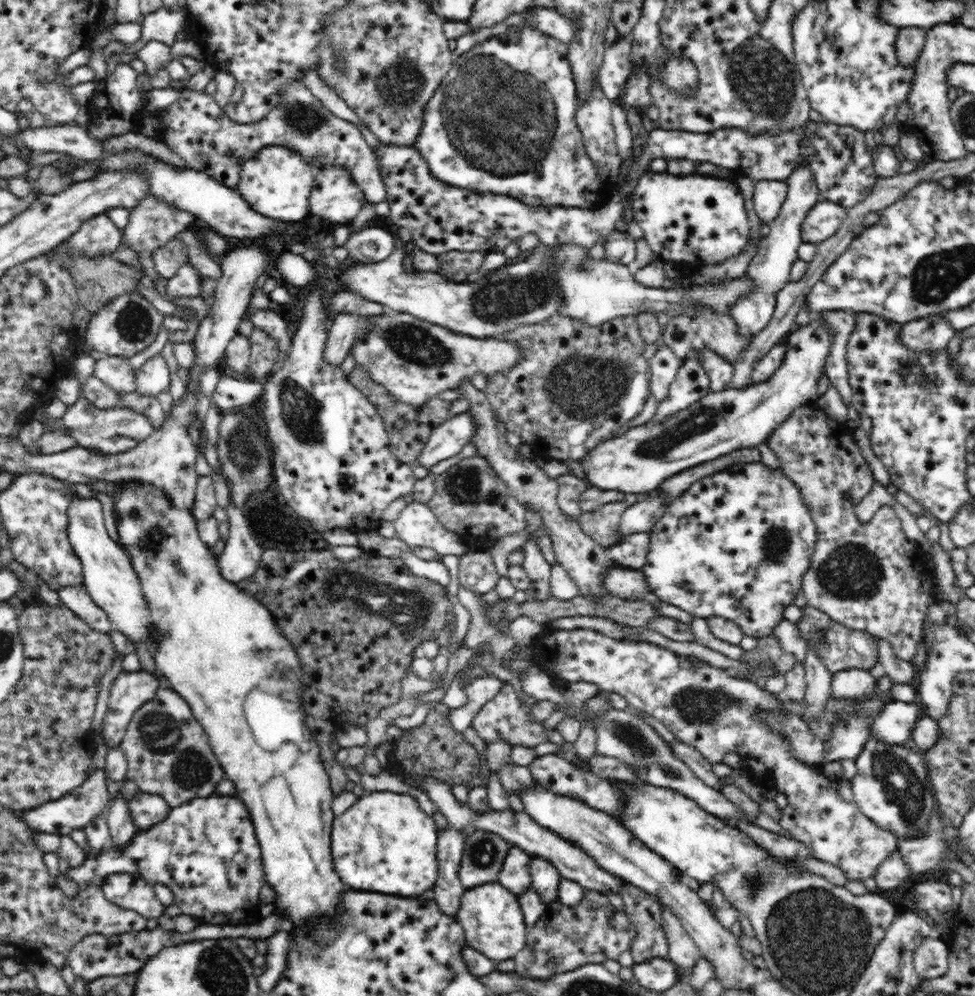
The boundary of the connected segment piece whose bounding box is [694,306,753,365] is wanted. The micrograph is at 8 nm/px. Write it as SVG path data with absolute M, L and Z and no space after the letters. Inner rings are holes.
M698 308L698 314L694 316L698 323L697 333L700 342L718 356L723 356L726 362L736 364L736 360L750 346L753 338L740 335L738 325L732 317L716 314L711 310L703 312L704 309L707 308Z

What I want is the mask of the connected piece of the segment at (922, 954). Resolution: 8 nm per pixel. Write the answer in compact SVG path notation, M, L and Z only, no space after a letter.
M924 939L918 944L913 963L916 976L921 979L934 979L948 972L950 945L942 939Z

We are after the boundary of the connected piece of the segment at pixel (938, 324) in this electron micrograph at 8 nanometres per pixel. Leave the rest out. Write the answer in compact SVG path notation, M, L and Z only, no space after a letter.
M929 315L907 323L894 322L899 338L914 351L934 352L946 348L957 330L942 317Z

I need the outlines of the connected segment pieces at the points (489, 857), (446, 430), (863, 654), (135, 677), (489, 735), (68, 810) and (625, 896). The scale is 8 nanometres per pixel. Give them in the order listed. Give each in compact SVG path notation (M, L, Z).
M476 830L467 834L457 872L461 883L472 888L498 881L509 846L510 842L493 832Z
M470 411L452 415L431 432L418 456L418 465L425 466L429 471L431 466L456 456L466 444L470 443L474 432L476 432L476 417Z
M808 605L802 610L802 621L794 622L794 624L801 632L807 646L814 647L812 651L824 661L824 665L828 667L832 674L852 667L870 670L878 662L878 650L874 636L832 621L828 615Z
M147 671L118 674L110 690L108 711L102 726L102 736L108 750L121 746L132 716L140 706L152 700L163 686L160 678Z
M504 684L484 706L480 707L480 710L472 719L471 728L485 742L503 740L507 744L522 745L529 748L535 747L542 744L542 742L548 741L549 734L546 732L544 724L530 720L530 712L532 712L532 708L522 704L516 690L510 684Z
M96 769L82 785L66 793L62 798L32 808L30 811L16 811L16 816L28 823L28 827L45 833L68 835L74 828L88 826L94 818L103 816L110 804L110 794L102 770Z
M630 883L622 886L619 895L624 901L622 914L636 929L629 949L634 963L646 963L657 957L668 958L668 940L661 928L662 911L658 900Z

